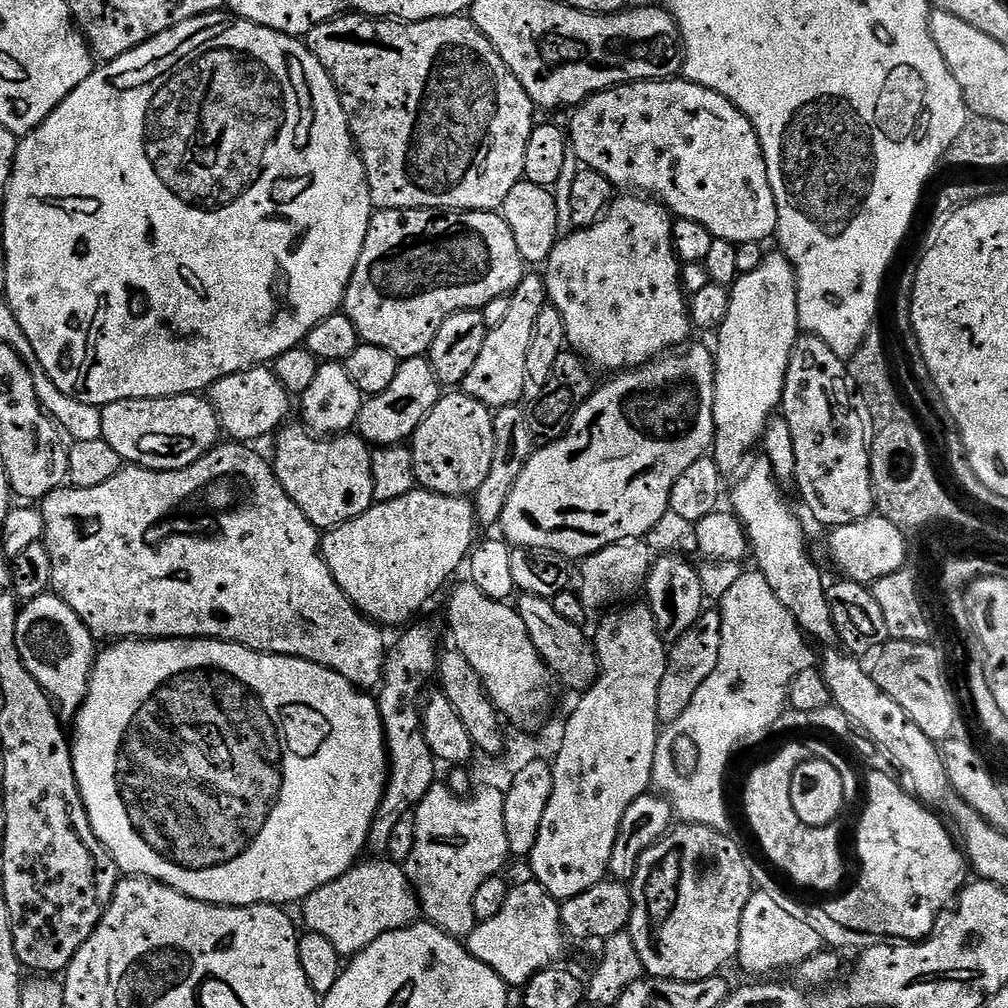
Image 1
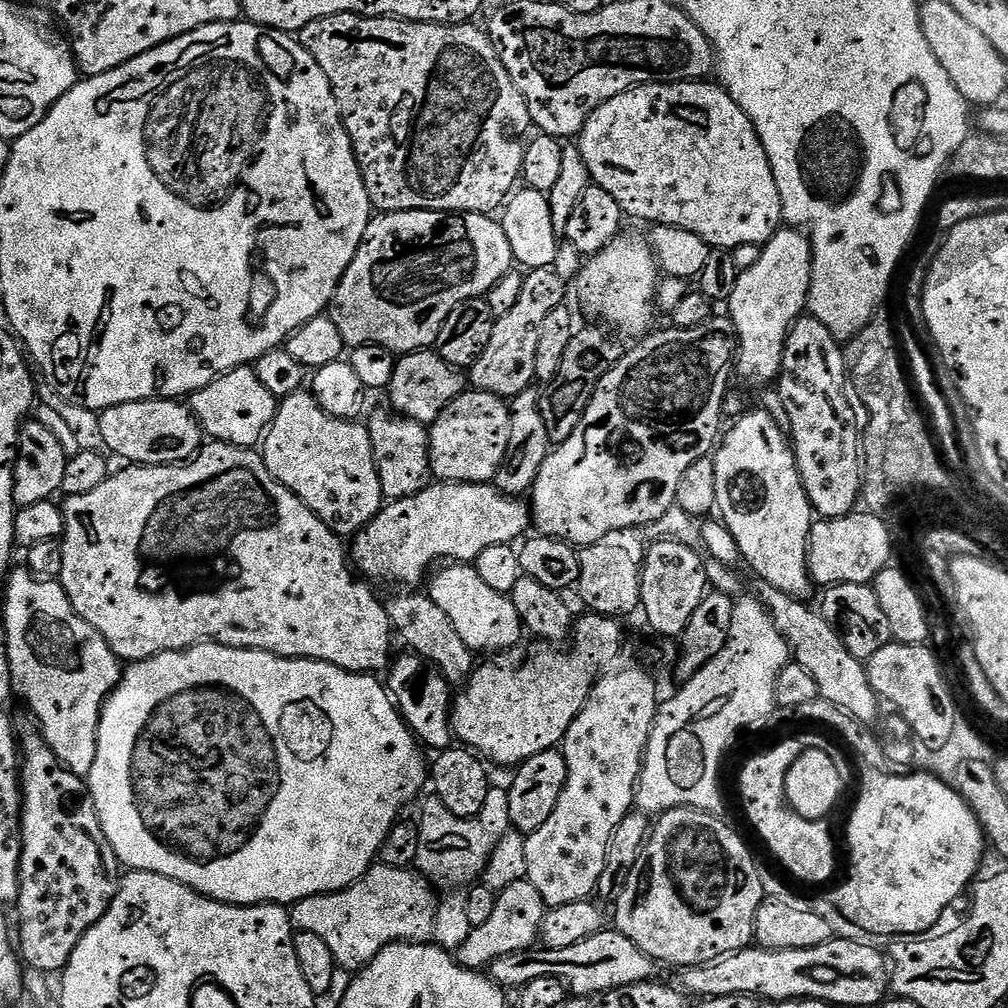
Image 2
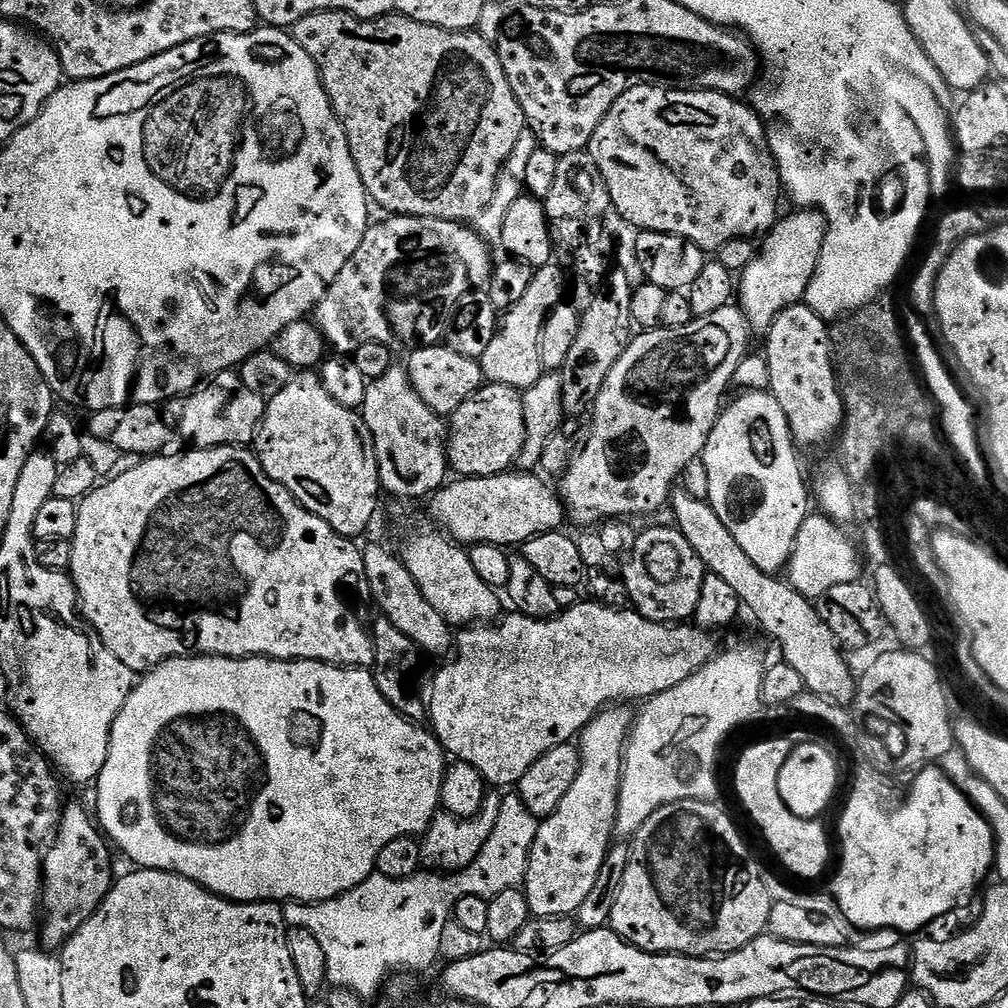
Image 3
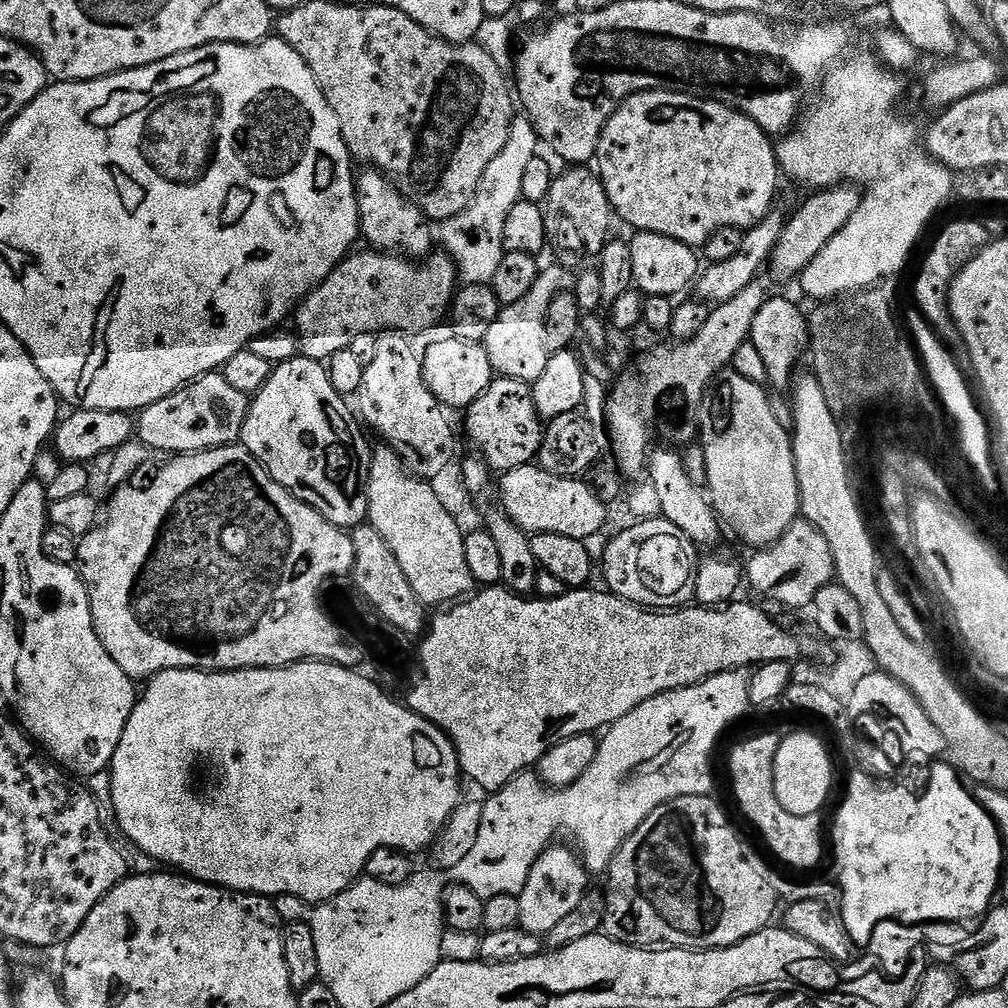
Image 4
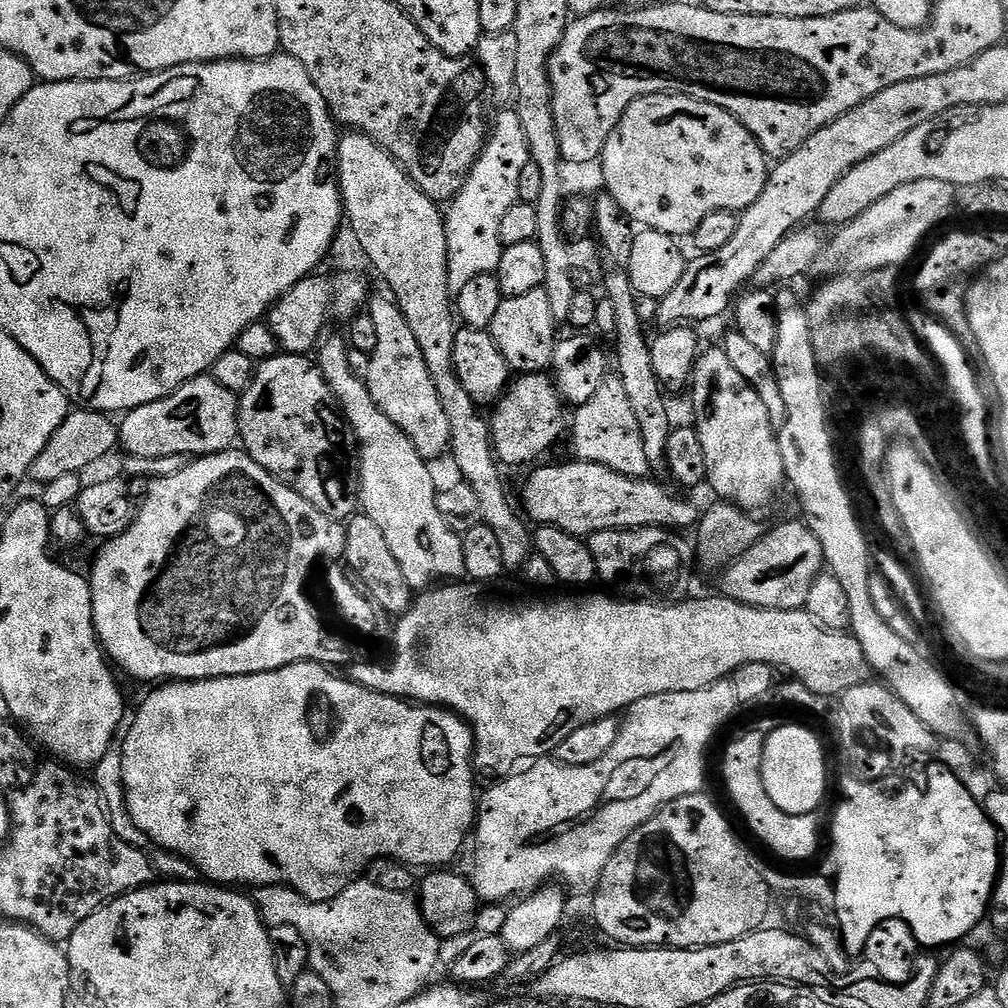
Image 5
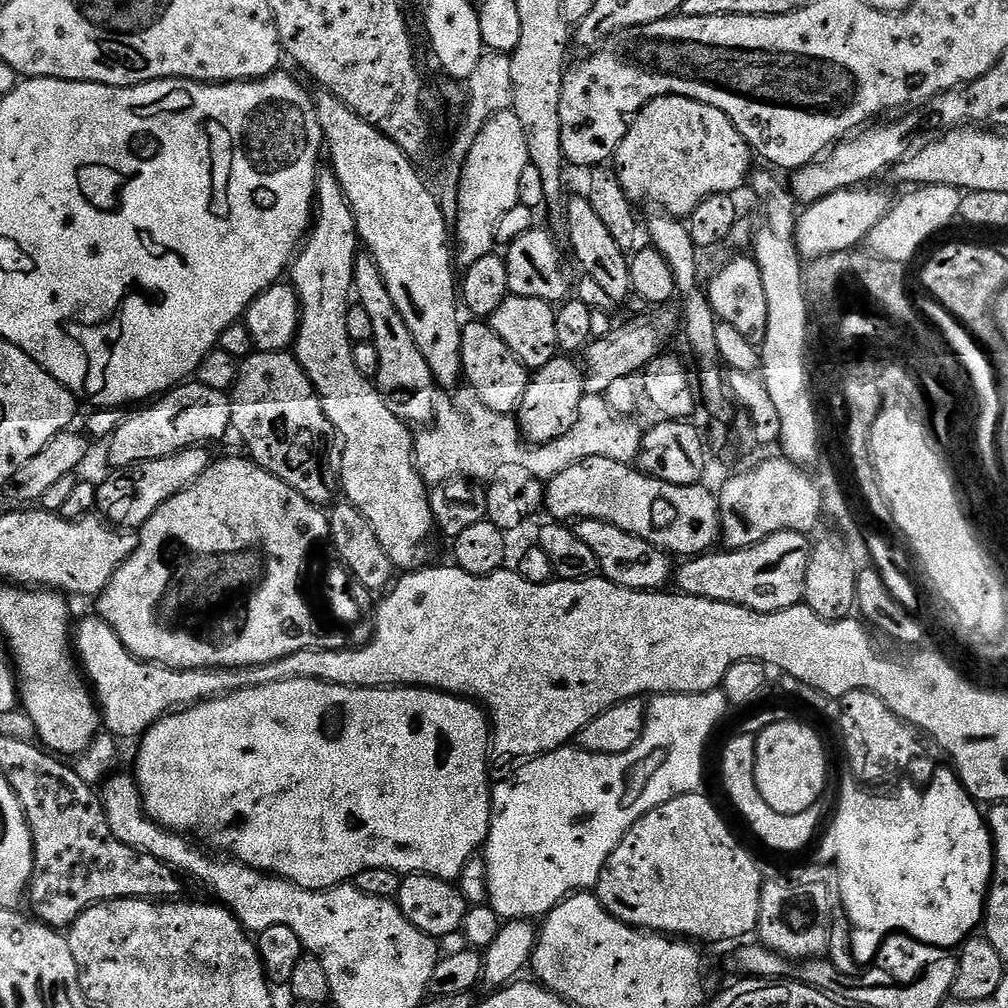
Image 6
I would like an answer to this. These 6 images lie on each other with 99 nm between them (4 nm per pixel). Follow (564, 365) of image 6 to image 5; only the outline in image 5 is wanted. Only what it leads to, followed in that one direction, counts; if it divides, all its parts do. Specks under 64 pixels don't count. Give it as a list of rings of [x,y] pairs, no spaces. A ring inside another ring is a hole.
[[[544,372],[520,374],[509,383],[505,393],[496,401],[490,412],[490,427],[492,430],[492,451],[501,465],[509,464],[512,468],[520,468],[523,464],[535,465],[539,456],[544,456],[560,440],[560,435],[566,432],[566,416],[564,420],[565,401],[556,388],[556,381]]]

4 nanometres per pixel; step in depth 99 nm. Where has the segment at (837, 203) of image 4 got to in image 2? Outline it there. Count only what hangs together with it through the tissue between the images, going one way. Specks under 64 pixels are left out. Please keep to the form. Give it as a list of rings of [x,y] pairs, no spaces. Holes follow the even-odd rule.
[[[791,226],[781,227],[770,237],[768,243],[760,249],[758,262],[750,266],[750,270],[739,273],[733,294],[726,301],[727,315],[730,317],[736,331],[736,359],[734,372],[744,380],[772,380],[780,374],[784,343],[794,322],[805,315],[812,281],[812,244],[803,231]]]

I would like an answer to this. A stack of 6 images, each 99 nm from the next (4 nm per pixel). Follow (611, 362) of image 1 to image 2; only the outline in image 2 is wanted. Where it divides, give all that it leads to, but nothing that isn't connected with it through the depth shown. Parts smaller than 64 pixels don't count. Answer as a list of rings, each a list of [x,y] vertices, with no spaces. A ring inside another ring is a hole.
[[[621,234],[597,256],[589,256],[583,263],[584,269],[576,276],[576,296],[580,299],[581,310],[588,316],[601,316],[605,325],[613,324],[608,326],[621,337],[643,338],[649,335],[654,328],[652,323],[658,317],[656,285],[662,279],[649,241],[643,235]]]

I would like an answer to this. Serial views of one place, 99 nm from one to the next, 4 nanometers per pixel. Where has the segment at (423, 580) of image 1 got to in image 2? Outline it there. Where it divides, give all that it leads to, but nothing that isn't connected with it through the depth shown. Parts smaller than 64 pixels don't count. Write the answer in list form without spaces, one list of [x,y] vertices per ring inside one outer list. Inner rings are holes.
[[[432,482],[410,498],[385,503],[379,514],[362,531],[357,532],[351,541],[350,560],[357,569],[360,567],[369,576],[369,578],[367,577],[369,581],[389,580],[392,584],[400,584],[396,586],[416,586],[419,585],[416,583],[424,575],[426,575],[425,577],[429,575],[428,567],[431,564],[439,565],[444,561],[474,562],[478,558],[478,554],[482,554],[482,550],[486,550],[486,546],[515,545],[525,535],[523,532],[527,528],[530,528],[529,505],[523,499],[502,494],[491,483],[446,484]]]

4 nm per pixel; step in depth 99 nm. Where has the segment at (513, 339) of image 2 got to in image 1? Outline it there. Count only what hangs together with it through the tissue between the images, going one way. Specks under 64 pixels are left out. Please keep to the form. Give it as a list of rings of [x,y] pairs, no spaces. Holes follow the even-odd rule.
[[[525,274],[522,282],[518,282],[518,286],[510,294],[510,311],[507,312],[505,320],[498,326],[488,329],[486,342],[482,342],[482,351],[474,361],[470,374],[466,374],[462,391],[467,396],[493,410],[521,403],[524,388],[529,387],[526,358],[530,354],[534,322],[538,322],[538,314],[542,314],[548,303],[548,291],[544,285],[543,275]]]

